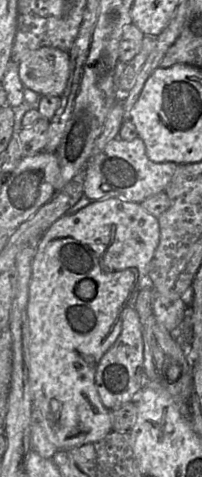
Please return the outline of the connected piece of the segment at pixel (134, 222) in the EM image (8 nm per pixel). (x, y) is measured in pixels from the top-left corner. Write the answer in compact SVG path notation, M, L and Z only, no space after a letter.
M118 198L95 200L73 214L63 215L47 229L39 240L32 261L29 299L27 305L27 318L29 325L28 380L33 400L33 407L41 412L48 438L61 451L67 451L84 444L98 442L104 439L112 431L111 412L105 408L99 398L95 386L95 373L100 359L114 344L121 333L125 308L130 307L140 289L150 287L147 273L159 241L160 227L158 218L143 209L140 203L126 202Z

